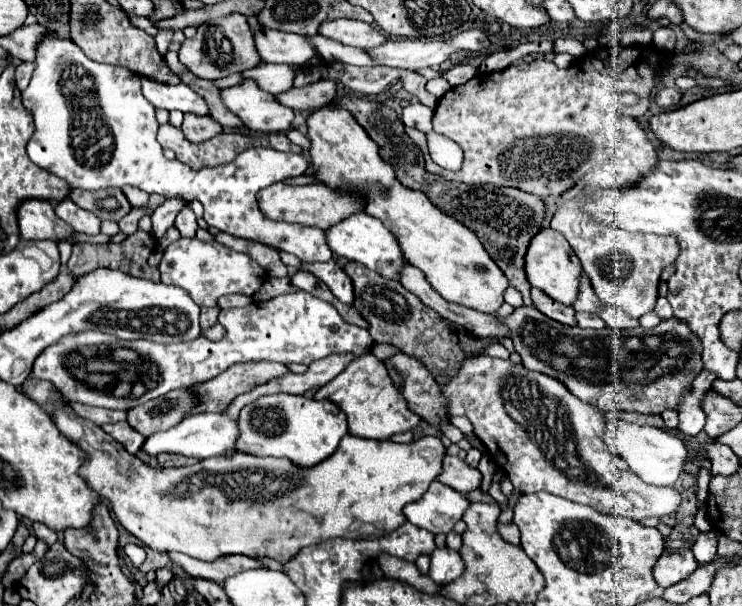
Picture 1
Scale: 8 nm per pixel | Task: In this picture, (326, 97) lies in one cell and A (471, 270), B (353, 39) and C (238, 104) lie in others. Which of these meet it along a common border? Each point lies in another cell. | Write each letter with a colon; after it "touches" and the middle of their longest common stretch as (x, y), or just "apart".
A: touches (319, 108)
B: apart
C: touches (283, 105)

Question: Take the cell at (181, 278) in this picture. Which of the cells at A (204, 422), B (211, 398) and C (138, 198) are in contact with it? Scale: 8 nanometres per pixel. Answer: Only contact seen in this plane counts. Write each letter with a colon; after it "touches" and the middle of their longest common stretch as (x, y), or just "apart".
A: apart
B: apart
C: apart

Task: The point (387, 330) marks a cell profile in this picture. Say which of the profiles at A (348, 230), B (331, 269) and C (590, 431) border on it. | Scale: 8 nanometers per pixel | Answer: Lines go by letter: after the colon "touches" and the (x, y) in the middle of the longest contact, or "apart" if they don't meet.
A: touches (374, 270)
B: touches (352, 284)
C: touches (460, 368)

